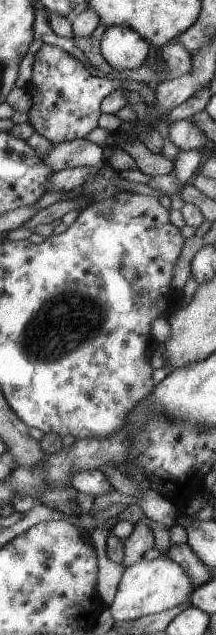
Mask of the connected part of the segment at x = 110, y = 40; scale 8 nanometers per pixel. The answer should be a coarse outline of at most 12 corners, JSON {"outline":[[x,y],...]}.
{"outline":[[107,25],[101,56],[113,70],[133,70],[150,46],[125,25]]}

